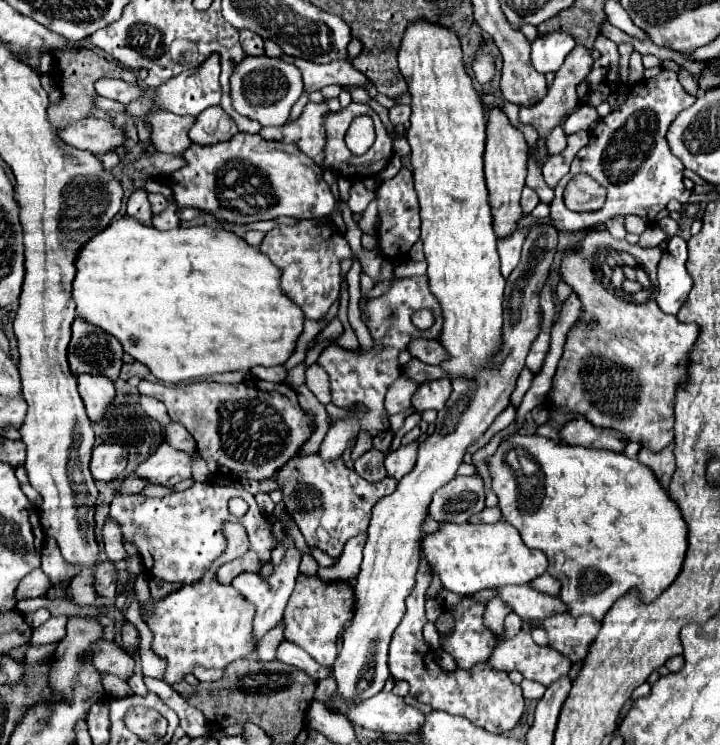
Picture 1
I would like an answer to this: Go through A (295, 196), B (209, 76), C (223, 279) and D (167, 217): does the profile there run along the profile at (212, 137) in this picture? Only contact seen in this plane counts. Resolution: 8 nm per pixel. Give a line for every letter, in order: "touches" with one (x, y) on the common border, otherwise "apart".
A: touches (215, 143)
B: touches (205, 109)
C: apart
D: apart

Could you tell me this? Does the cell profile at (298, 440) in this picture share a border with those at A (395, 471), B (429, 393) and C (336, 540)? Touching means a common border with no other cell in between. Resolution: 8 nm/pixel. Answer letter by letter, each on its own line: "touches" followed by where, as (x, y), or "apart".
A: apart
B: apart
C: touches (286, 464)

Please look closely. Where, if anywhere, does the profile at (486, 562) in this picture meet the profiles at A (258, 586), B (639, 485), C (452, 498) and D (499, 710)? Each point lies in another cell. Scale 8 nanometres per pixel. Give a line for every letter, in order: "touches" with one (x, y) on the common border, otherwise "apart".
A: apart
B: touches (526, 544)
C: touches (454, 522)
D: touches (427, 561)

